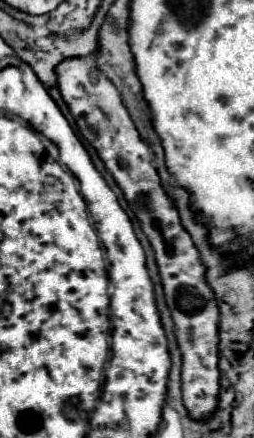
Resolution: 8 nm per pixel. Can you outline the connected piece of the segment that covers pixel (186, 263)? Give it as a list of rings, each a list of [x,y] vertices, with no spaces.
[[[68,57],[56,65],[54,73],[56,73],[56,85],[60,89],[60,95],[62,95],[64,103],[68,105],[80,135],[96,149],[96,153],[104,161],[106,169],[112,173],[118,187],[124,191],[124,197],[126,197],[130,209],[138,217],[142,231],[146,233],[146,237],[150,239],[150,243],[154,247],[156,263],[158,263],[164,293],[166,293],[166,303],[168,303],[168,309],[172,313],[172,319],[174,319],[174,325],[178,331],[178,347],[182,351],[182,361],[184,361],[182,363],[184,405],[186,405],[190,417],[206,419],[214,411],[214,405],[218,405],[218,379],[220,379],[220,371],[218,371],[218,305],[214,301],[212,289],[206,285],[206,279],[204,279],[206,269],[200,261],[200,255],[198,255],[190,235],[182,229],[178,211],[174,209],[172,201],[166,197],[166,193],[160,185],[160,177],[152,165],[152,151],[140,139],[126,107],[122,105],[120,93],[112,85],[112,81],[94,65],[94,61],[90,57]]]

